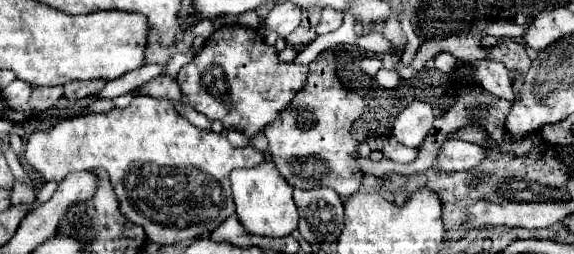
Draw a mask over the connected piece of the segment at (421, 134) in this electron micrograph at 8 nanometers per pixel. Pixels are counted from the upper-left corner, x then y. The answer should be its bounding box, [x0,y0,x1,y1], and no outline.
[392,101,433,147]

